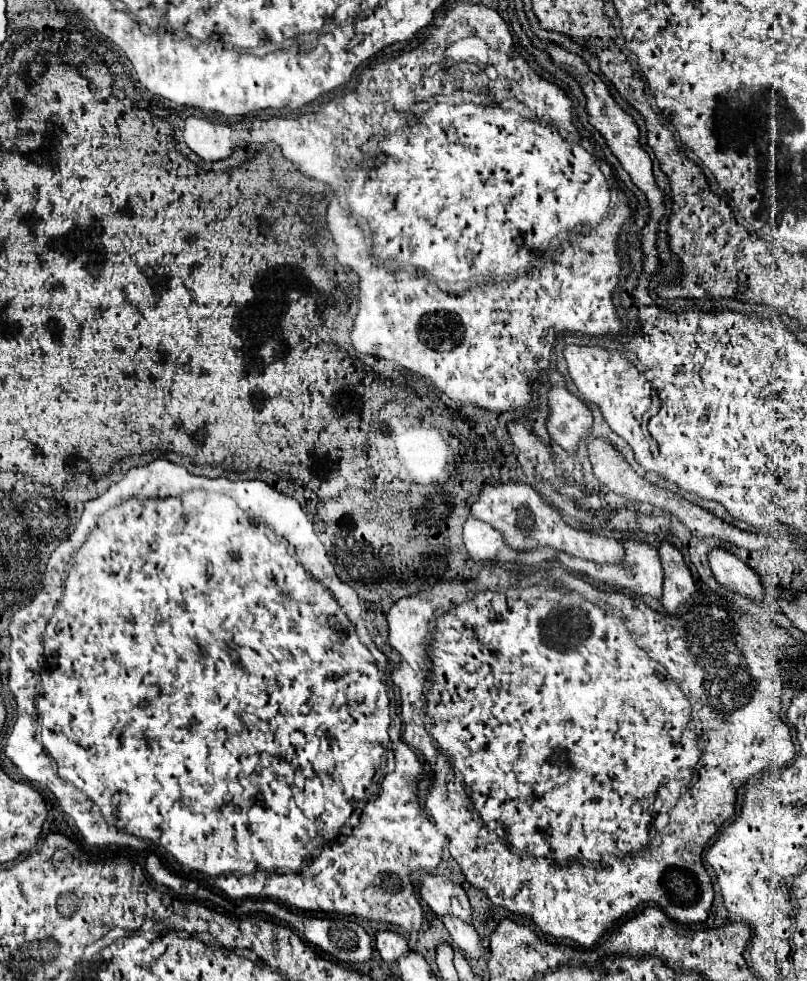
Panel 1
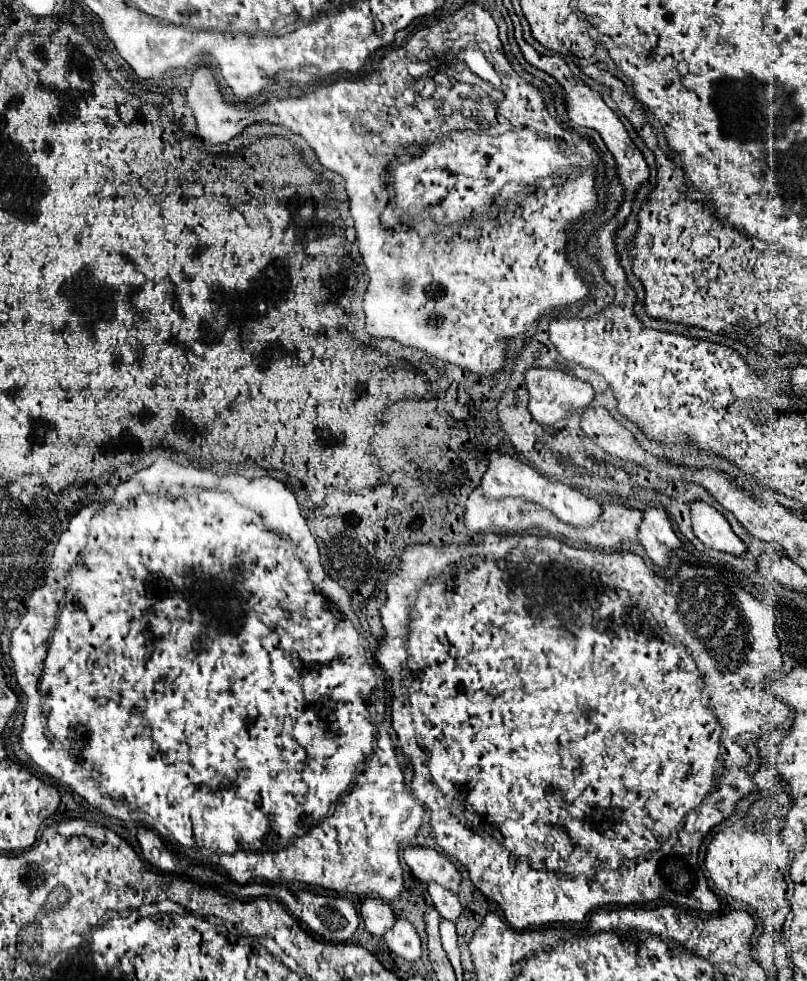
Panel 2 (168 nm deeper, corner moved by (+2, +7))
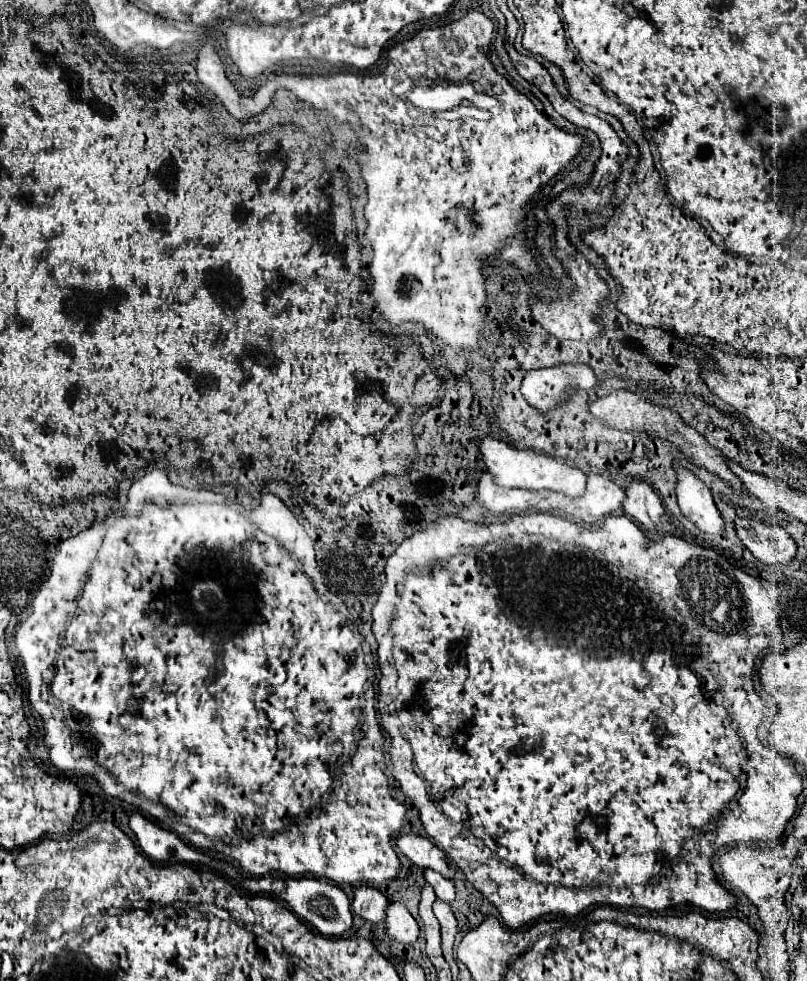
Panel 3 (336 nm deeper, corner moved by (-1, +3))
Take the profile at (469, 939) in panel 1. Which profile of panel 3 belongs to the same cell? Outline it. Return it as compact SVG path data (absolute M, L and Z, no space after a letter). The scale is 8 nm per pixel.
M424 871L424 879L426 879L426 883L432 885L436 897L442 899L444 903L452 903L456 899L454 883L448 881L448 879L444 879L440 873L436 873L436 871Z

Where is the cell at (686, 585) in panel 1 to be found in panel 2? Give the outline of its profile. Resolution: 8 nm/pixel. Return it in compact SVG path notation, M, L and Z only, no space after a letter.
M647 507L643 511L643 521L639 523L637 531L647 555L657 567L665 569L669 565L671 551L681 545L681 541L671 529L667 513L659 507Z

